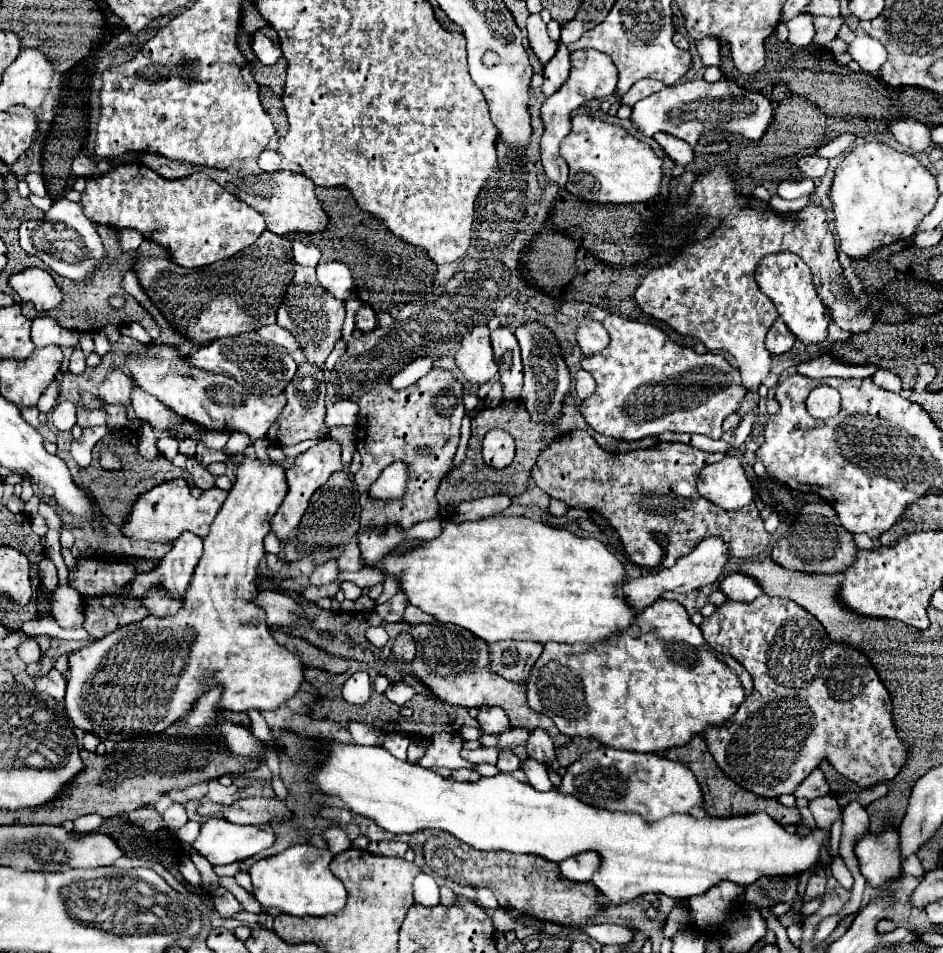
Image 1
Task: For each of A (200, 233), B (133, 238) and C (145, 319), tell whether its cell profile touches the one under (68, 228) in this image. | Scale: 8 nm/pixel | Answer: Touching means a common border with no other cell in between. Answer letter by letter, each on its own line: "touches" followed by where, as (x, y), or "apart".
A: touches (85, 214)
B: apart
C: touches (94, 269)

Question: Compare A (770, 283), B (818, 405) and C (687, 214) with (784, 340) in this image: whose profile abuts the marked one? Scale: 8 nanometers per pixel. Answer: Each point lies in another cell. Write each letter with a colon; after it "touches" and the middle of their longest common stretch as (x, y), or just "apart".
A: touches (788, 328)
B: apart
C: touches (766, 335)

